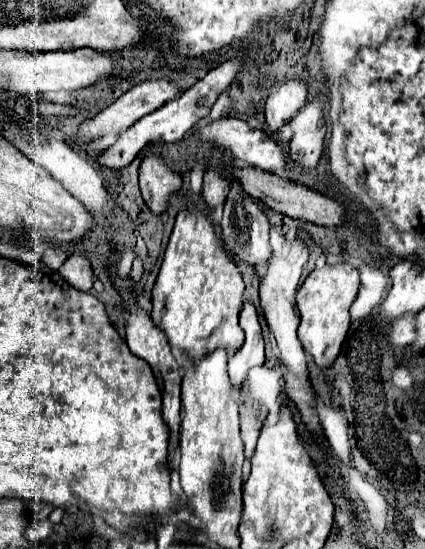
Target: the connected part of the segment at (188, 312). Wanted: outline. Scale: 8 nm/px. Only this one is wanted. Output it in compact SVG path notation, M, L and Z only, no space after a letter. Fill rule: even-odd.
M197 208L179 212L171 240L163 256L161 270L151 290L151 302L153 302L151 318L165 332L171 348L177 348L181 354L185 352L193 362L201 360L203 356L207 356L217 348L235 352L229 356L229 368L227 368L233 392L241 390L243 380L247 378L247 372L253 366L261 366L265 362L263 336L261 326L257 322L257 312L249 300L245 302L243 290L245 286L241 274L233 264L231 256L223 250L211 220Z

